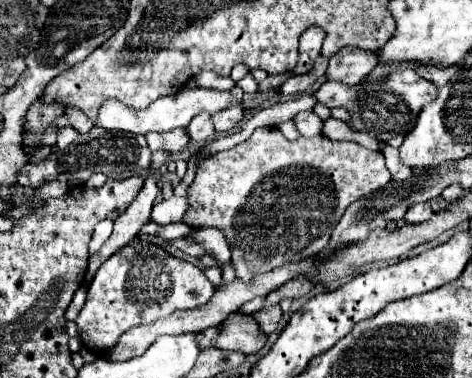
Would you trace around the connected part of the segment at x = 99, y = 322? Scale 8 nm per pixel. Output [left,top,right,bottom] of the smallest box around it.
[76,241,214,353]

